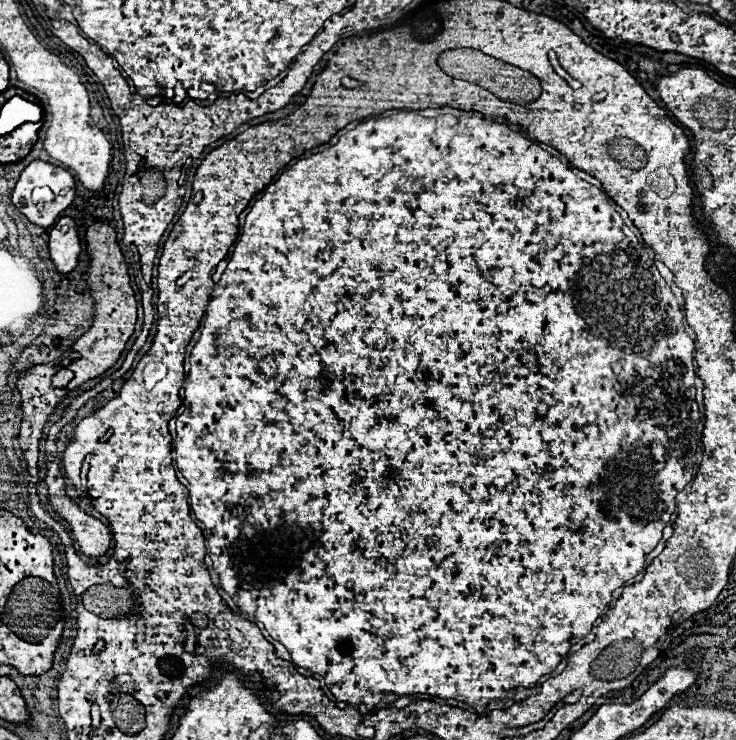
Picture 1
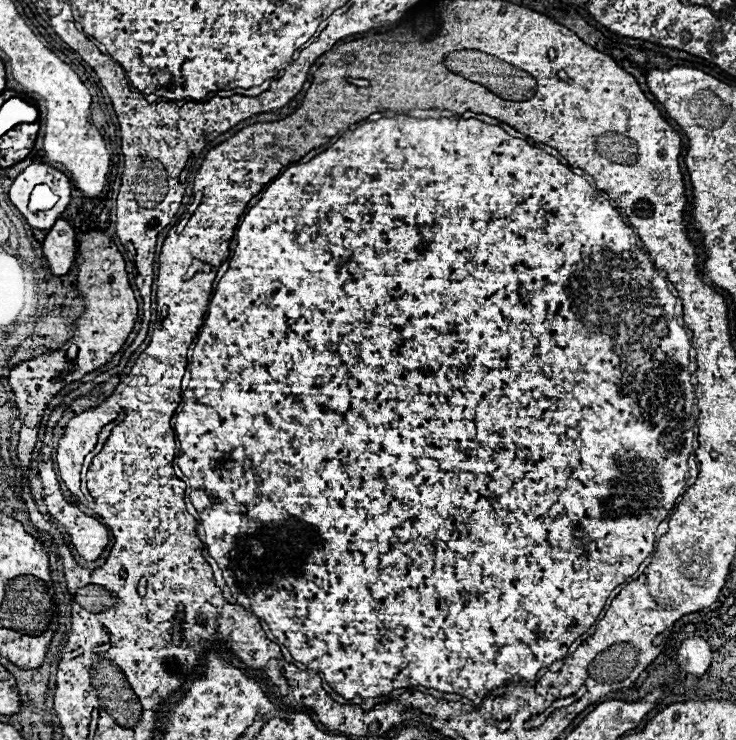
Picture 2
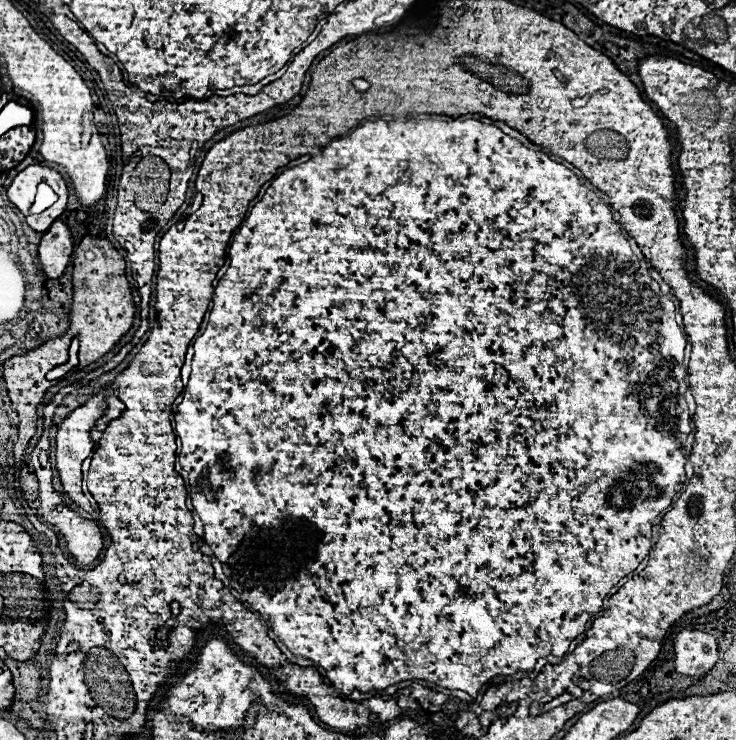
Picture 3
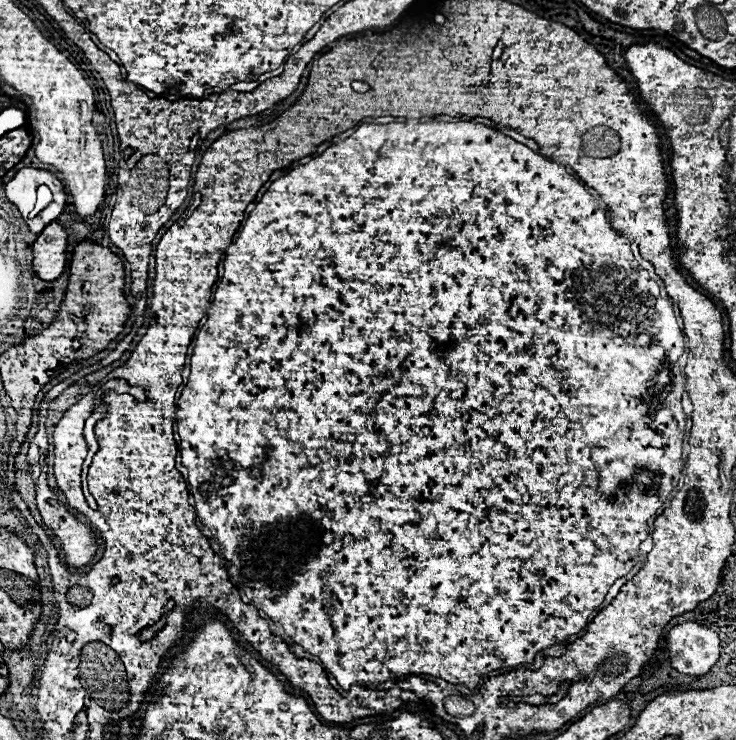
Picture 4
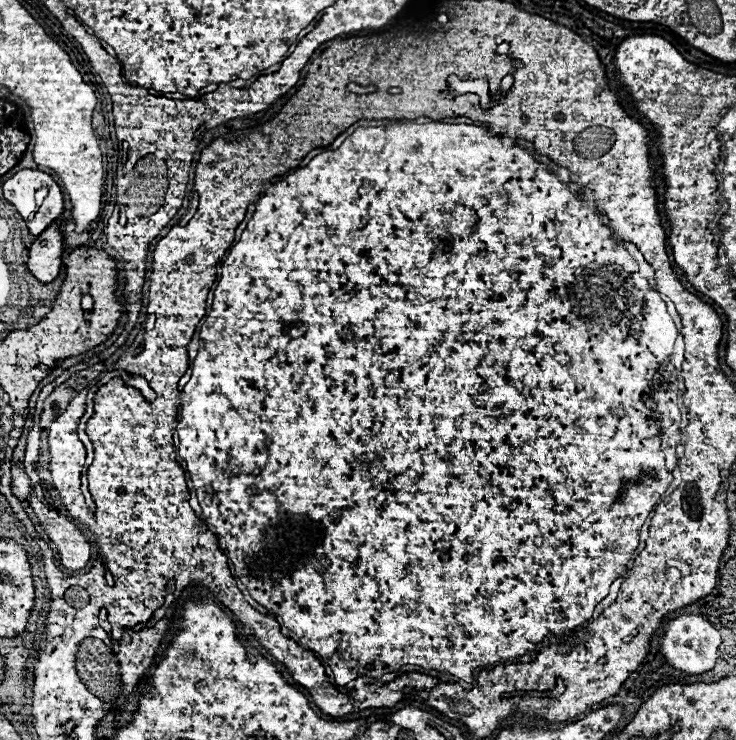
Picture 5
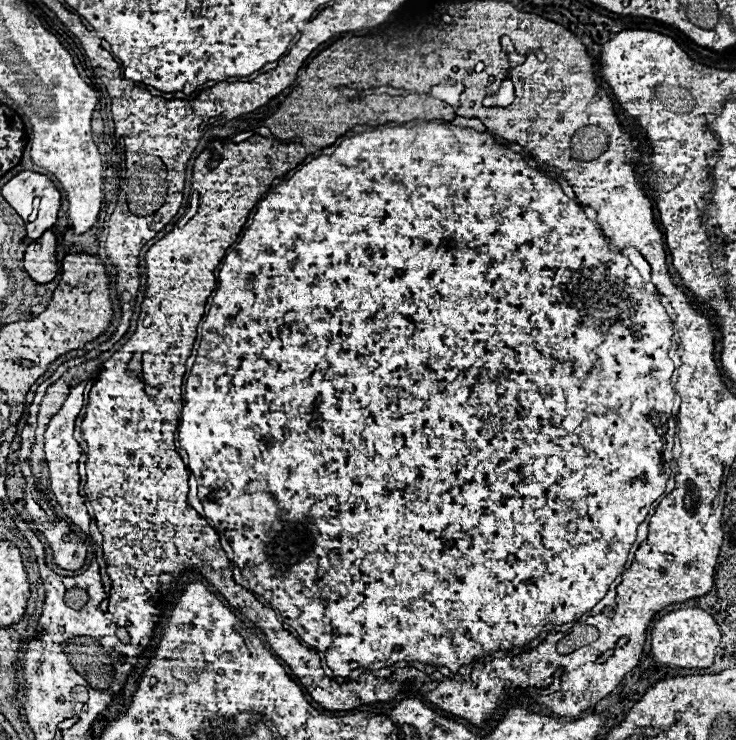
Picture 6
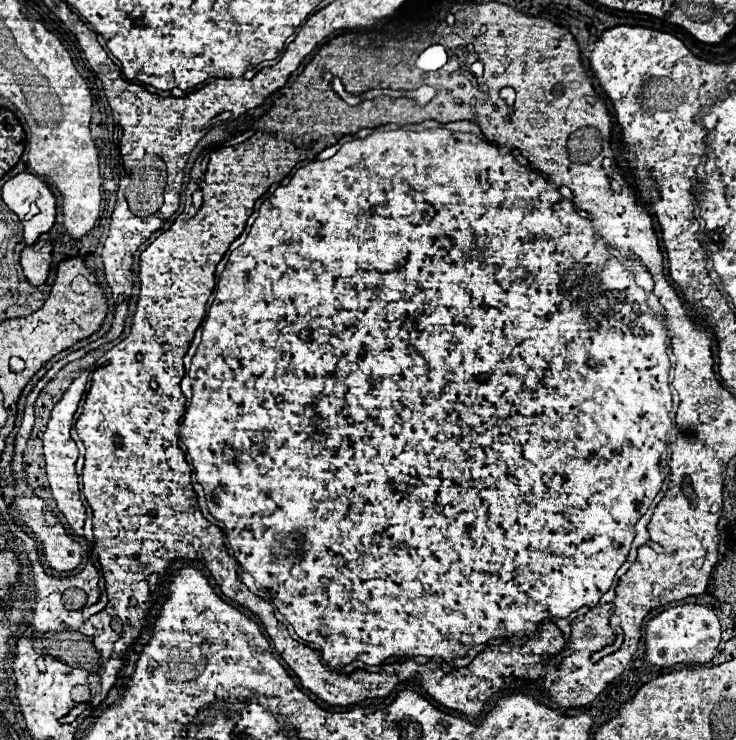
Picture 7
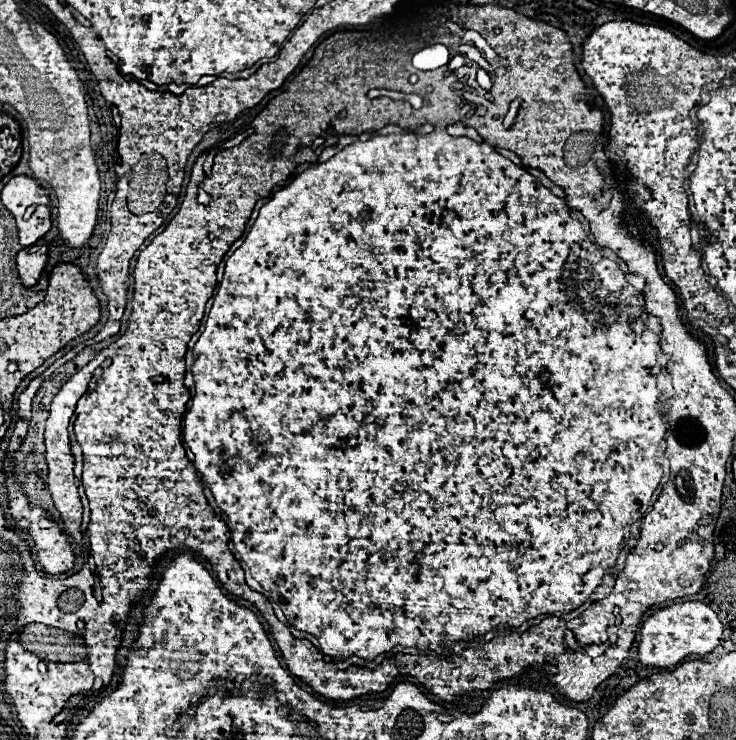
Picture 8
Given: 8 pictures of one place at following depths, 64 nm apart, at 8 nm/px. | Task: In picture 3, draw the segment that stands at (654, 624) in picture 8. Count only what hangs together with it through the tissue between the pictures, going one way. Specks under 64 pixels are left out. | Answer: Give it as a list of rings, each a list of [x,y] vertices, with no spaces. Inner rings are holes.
[[[682,628],[674,640],[674,666],[687,676],[704,676],[718,660],[716,638],[702,630]]]

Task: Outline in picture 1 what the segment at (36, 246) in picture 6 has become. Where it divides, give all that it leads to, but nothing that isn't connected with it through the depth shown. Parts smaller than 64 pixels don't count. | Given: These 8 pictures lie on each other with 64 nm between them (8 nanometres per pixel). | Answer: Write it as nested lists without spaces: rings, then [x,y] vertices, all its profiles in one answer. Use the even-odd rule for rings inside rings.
[[[60,218],[48,238],[48,252],[50,258],[56,266],[56,270],[60,274],[72,272],[74,266],[78,264],[78,256],[80,256],[80,238],[78,238],[78,230],[72,218]]]

